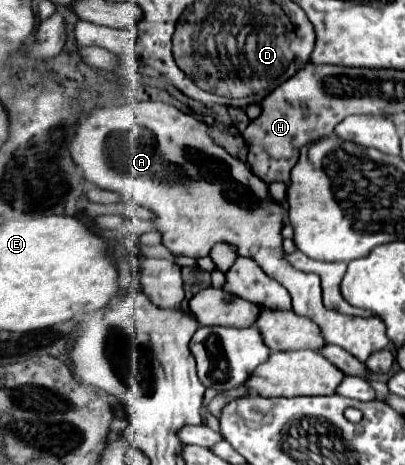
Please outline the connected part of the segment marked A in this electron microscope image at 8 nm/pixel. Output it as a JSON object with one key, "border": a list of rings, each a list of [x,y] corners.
{"border":[[[137,102],[127,106],[97,108],[87,118],[77,122],[77,132],[69,152],[77,168],[83,172],[85,180],[97,184],[103,190],[117,192],[125,200],[135,200],[141,206],[153,210],[153,224],[161,232],[163,244],[173,254],[203,258],[209,256],[211,248],[217,242],[231,244],[237,248],[237,256],[247,256],[255,260],[267,276],[275,278],[283,288],[287,288],[287,292],[291,294],[293,310],[301,316],[309,316],[311,320],[315,320],[329,344],[343,346],[361,362],[365,362],[375,350],[389,346],[389,338],[385,334],[385,324],[381,318],[345,316],[323,306],[319,276],[295,270],[285,258],[281,236],[287,212],[285,206],[269,196],[267,184],[259,176],[255,176],[243,160],[231,156],[225,148],[211,140],[211,136],[207,134],[207,126],[201,120],[193,118],[191,114],[183,114],[175,106],[163,102]]]}

